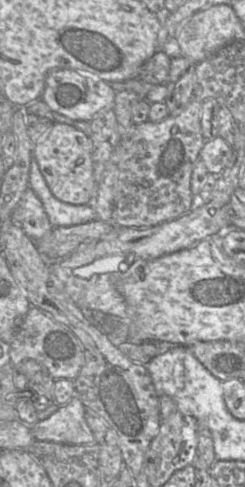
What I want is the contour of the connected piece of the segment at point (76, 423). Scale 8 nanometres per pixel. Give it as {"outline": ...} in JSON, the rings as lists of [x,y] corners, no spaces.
{"outline":[[[74,395],[55,413],[32,426],[31,432],[38,441],[73,445],[96,444],[94,435],[85,420],[85,412],[85,406]]]}

